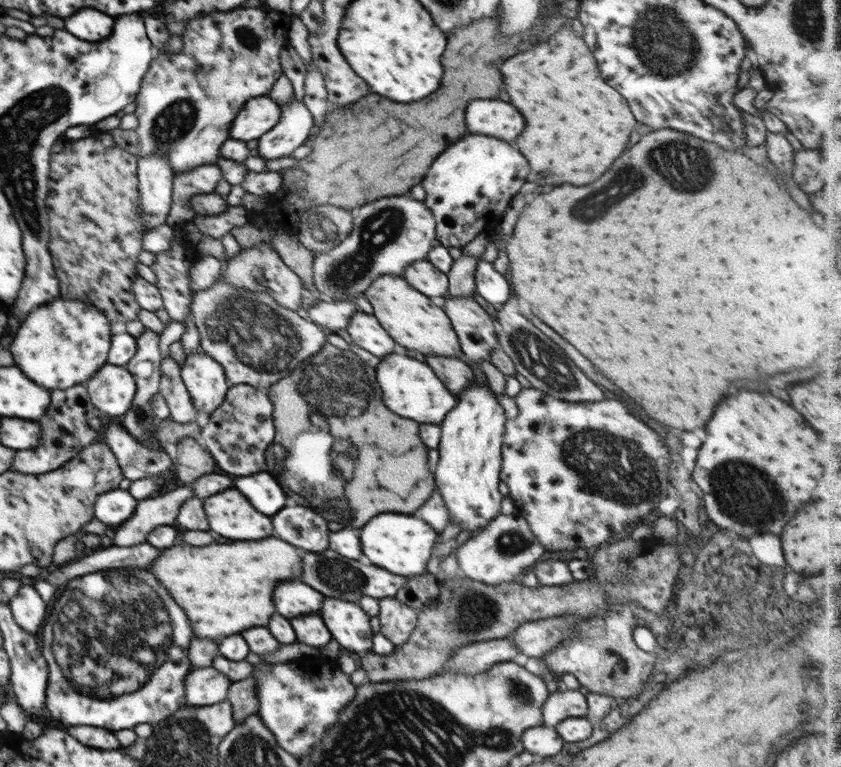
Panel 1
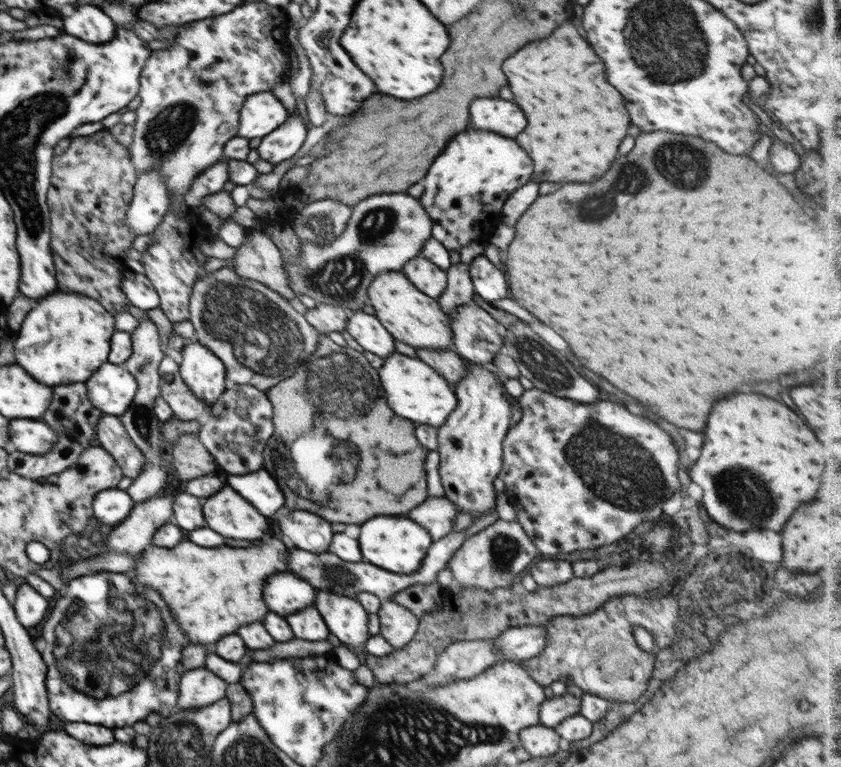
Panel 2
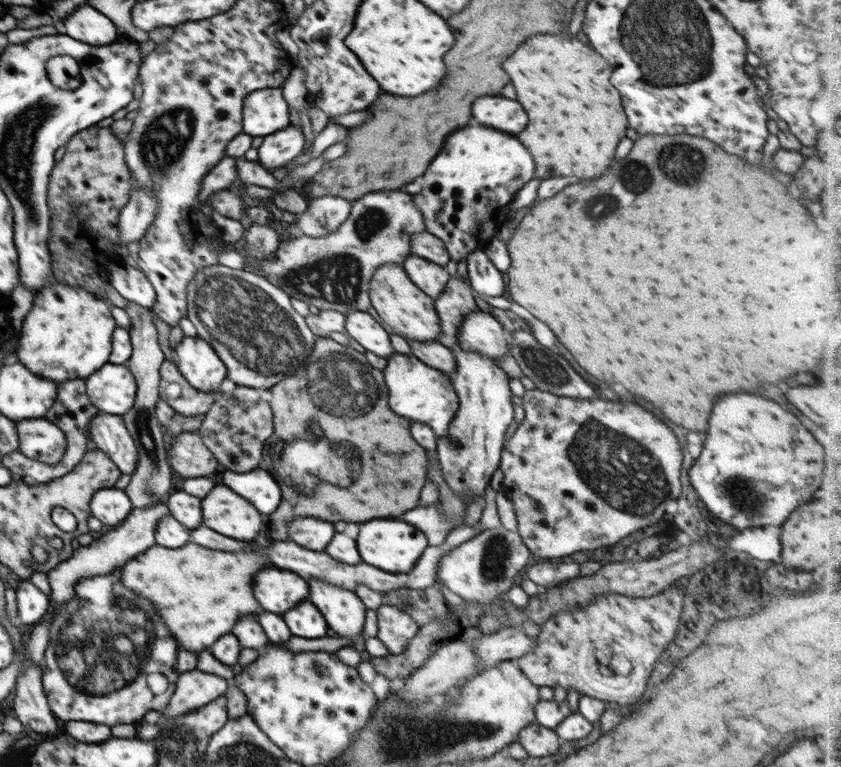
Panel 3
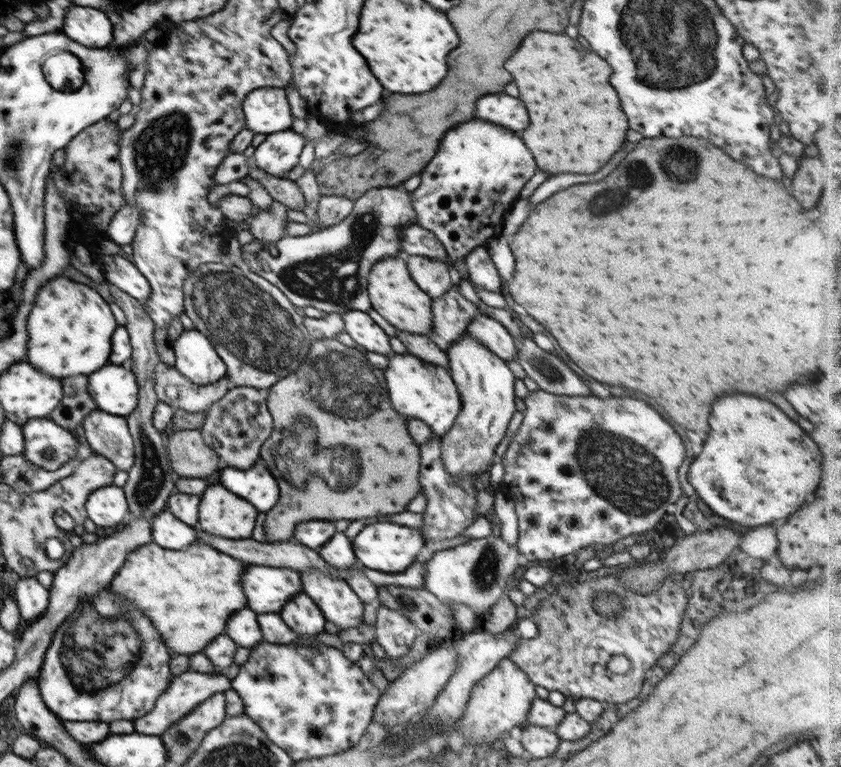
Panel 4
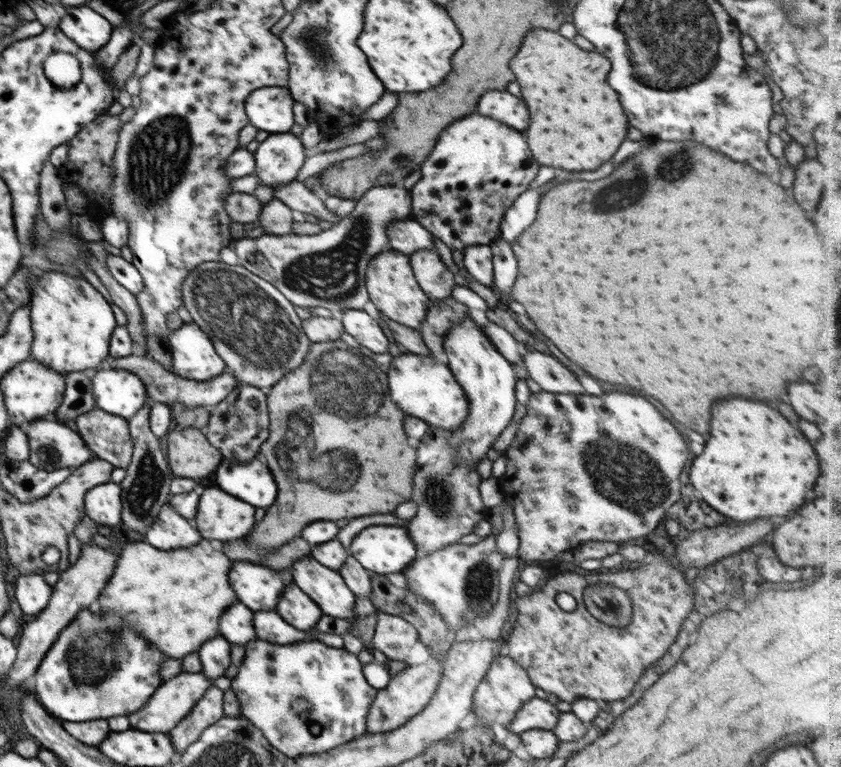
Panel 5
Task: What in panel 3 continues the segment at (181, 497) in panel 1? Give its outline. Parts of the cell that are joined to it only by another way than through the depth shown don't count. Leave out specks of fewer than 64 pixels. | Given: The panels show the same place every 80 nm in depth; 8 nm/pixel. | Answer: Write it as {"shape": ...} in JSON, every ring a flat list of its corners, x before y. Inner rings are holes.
{"shape":[[156,503,146,508,133,508,130,514,112,531,93,541,87,546,81,546,73,555,47,572,51,586,50,598,56,602,55,612,60,606,69,603,74,596,75,584,83,578,106,576,114,572,116,567,122,568,128,560,134,558,147,548,156,545,155,530,161,518,169,514,166,503]]}

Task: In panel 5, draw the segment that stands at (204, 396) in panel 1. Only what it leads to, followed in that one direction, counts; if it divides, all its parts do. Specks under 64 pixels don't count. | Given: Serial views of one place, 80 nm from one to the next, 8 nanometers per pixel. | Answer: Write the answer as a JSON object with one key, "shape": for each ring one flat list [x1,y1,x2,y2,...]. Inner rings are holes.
{"shape":[[183,323,164,338,172,356,172,372,185,379,204,382,222,374,227,365,216,353,212,339,195,323]]}

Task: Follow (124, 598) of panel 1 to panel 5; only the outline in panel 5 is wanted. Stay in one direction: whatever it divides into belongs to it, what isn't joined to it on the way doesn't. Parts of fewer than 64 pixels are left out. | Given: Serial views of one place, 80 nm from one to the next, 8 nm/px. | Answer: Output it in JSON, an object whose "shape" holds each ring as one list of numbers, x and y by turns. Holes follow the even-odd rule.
{"shape":[[91,608,82,609,60,631,50,650,43,656,32,676,31,689,40,705,58,720,85,722,113,716,128,717,142,710,156,689,160,688,163,683,160,669,166,656,119,620,102,618],[74,676,80,682,94,682,96,686,78,684]]}

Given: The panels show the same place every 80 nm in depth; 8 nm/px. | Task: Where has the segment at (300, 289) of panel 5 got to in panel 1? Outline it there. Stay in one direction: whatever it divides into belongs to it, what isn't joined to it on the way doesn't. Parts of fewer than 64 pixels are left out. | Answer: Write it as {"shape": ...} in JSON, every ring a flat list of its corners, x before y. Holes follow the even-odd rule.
{"shape":[[408,195,380,198,354,210,354,230,346,240,328,252,313,254,312,284,316,286,316,292,321,294,321,300,354,301,358,294,363,294,380,276,403,277,405,268,409,264,427,258,428,253,439,243,436,237,436,224,432,211,423,201,414,200]]}

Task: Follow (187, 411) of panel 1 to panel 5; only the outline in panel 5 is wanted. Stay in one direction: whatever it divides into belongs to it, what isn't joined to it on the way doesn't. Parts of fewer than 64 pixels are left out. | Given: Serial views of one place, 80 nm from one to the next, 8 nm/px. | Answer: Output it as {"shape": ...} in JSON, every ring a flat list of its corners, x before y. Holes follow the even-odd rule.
{"shape":[[129,355,123,358,112,359,108,356,104,361,104,368,117,368,129,370,139,376,142,382,145,384,147,394,156,403,164,403,171,406,174,402,181,402,186,406,202,406,211,408,215,404,218,404,221,400,224,400,232,390,240,386,235,374,229,369,225,369,222,374,209,379,208,381,198,382,192,379,185,379,178,376,172,370,167,371,159,362,154,361,148,357,140,357]]}

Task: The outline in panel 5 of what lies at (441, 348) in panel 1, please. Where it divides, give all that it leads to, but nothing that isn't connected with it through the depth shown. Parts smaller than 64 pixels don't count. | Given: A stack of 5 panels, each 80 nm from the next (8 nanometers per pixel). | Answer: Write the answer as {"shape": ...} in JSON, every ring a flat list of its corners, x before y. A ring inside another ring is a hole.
{"shape":[[394,250,382,251,368,263,365,277,369,298,381,314,408,328,417,330,421,328,429,309,430,299,414,277,409,255]]}

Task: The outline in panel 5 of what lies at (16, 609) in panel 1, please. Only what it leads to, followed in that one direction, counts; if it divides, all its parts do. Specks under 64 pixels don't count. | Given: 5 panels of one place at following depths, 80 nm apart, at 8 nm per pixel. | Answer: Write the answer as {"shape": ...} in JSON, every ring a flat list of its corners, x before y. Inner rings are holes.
{"shape":[[42,574,20,575,15,583,14,598,18,606,26,614,26,620,33,619,40,614,50,597,52,596,53,586,46,583]]}

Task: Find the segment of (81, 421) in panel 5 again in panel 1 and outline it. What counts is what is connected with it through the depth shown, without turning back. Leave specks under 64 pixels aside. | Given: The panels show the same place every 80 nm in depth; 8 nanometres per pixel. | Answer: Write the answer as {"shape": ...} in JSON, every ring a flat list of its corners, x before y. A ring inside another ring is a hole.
{"shape":[[106,417,105,443,115,454,123,475,128,480,160,476,173,469,172,458,160,446,147,447,139,443,115,418]]}

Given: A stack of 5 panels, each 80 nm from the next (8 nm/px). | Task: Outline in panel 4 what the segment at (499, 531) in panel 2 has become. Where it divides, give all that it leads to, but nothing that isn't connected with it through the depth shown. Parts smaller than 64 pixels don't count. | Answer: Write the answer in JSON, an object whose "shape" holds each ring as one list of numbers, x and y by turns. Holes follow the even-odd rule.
{"shape":[[492,534,485,538,470,539,464,544,436,551,433,557,427,560,423,588,435,594,451,610,453,603,460,602,469,606,476,614,482,613,490,609,497,601,500,601,505,588,507,588,507,579,512,579,516,568,523,563,524,556,518,545,508,544,501,535,495,536]]}

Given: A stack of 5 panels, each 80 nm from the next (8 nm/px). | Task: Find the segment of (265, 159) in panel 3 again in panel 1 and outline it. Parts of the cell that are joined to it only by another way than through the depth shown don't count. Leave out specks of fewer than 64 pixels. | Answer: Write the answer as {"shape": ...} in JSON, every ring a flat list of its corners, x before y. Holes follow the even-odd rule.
{"shape":[[294,97,281,106,280,120,258,139,257,149,263,159,284,158,309,138,315,118,302,99]]}

